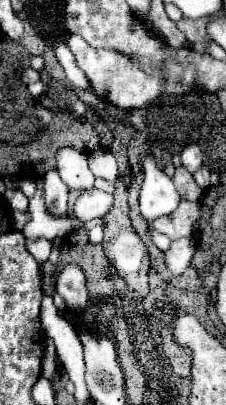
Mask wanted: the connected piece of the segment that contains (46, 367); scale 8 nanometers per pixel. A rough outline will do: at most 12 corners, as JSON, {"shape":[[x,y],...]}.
{"shape":[[45,339],[45,355],[41,377],[53,383],[55,375],[55,345]]}

